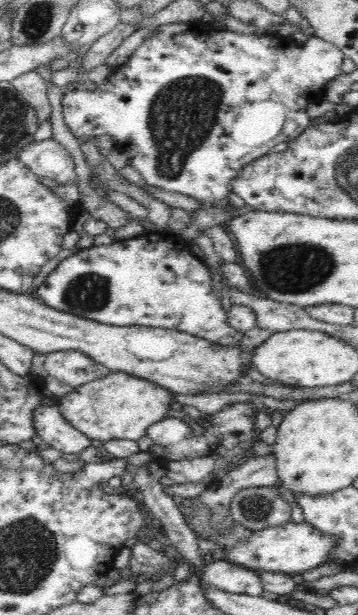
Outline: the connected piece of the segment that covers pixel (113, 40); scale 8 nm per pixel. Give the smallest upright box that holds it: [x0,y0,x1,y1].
[76,23,136,72]

